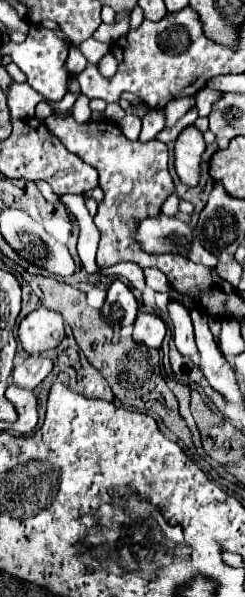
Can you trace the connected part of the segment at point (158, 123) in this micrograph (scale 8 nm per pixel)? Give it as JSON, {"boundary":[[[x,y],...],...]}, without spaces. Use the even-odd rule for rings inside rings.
{"boundary":[[[148,111],[142,119],[142,133],[140,141],[150,141],[154,139],[164,127],[164,113],[162,111]]]}

